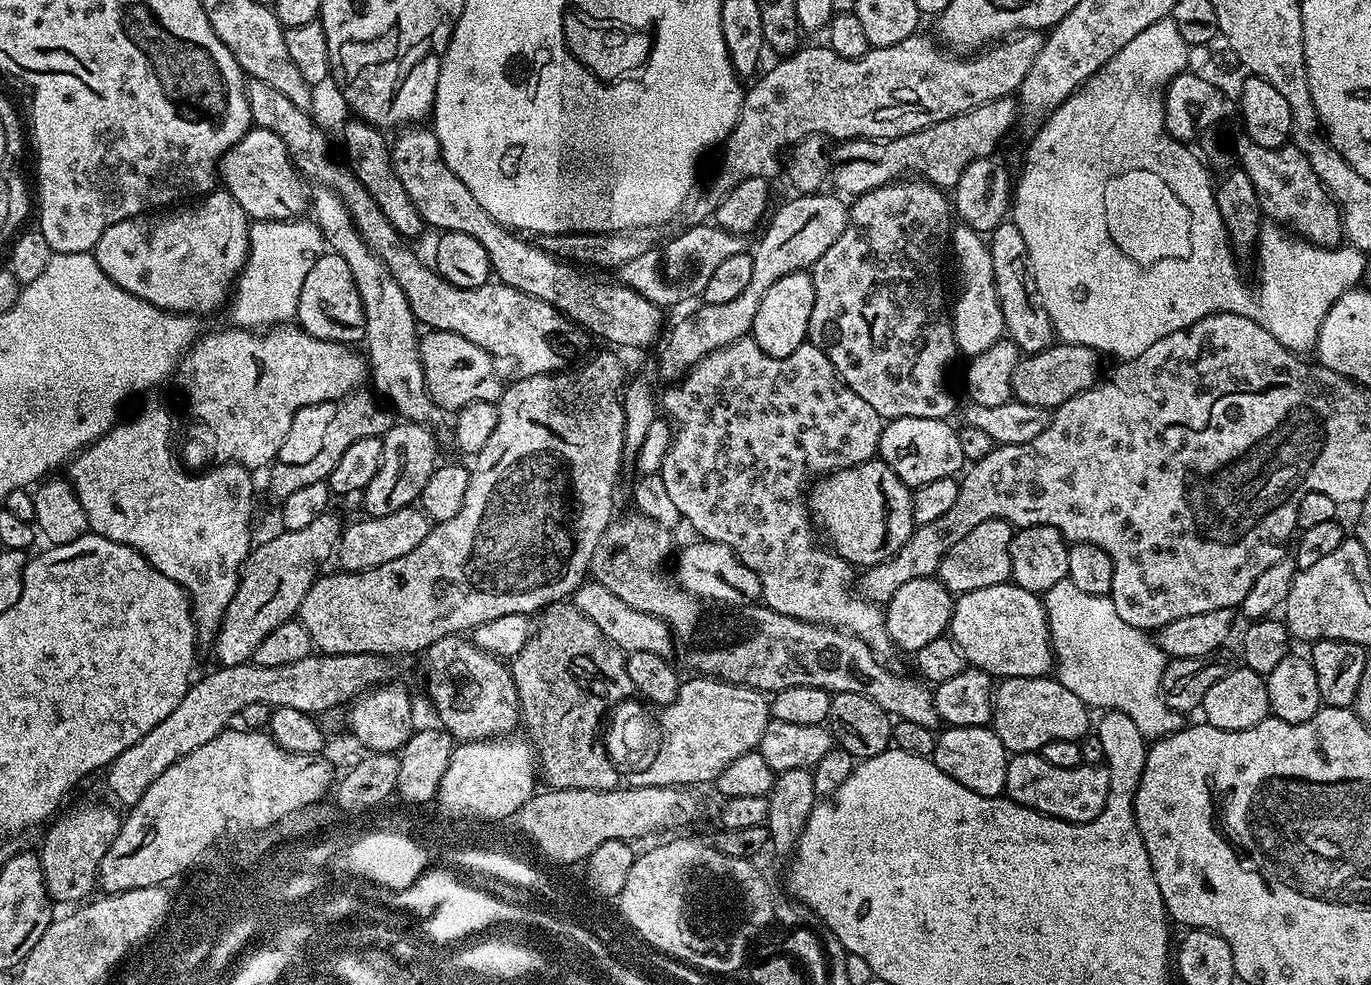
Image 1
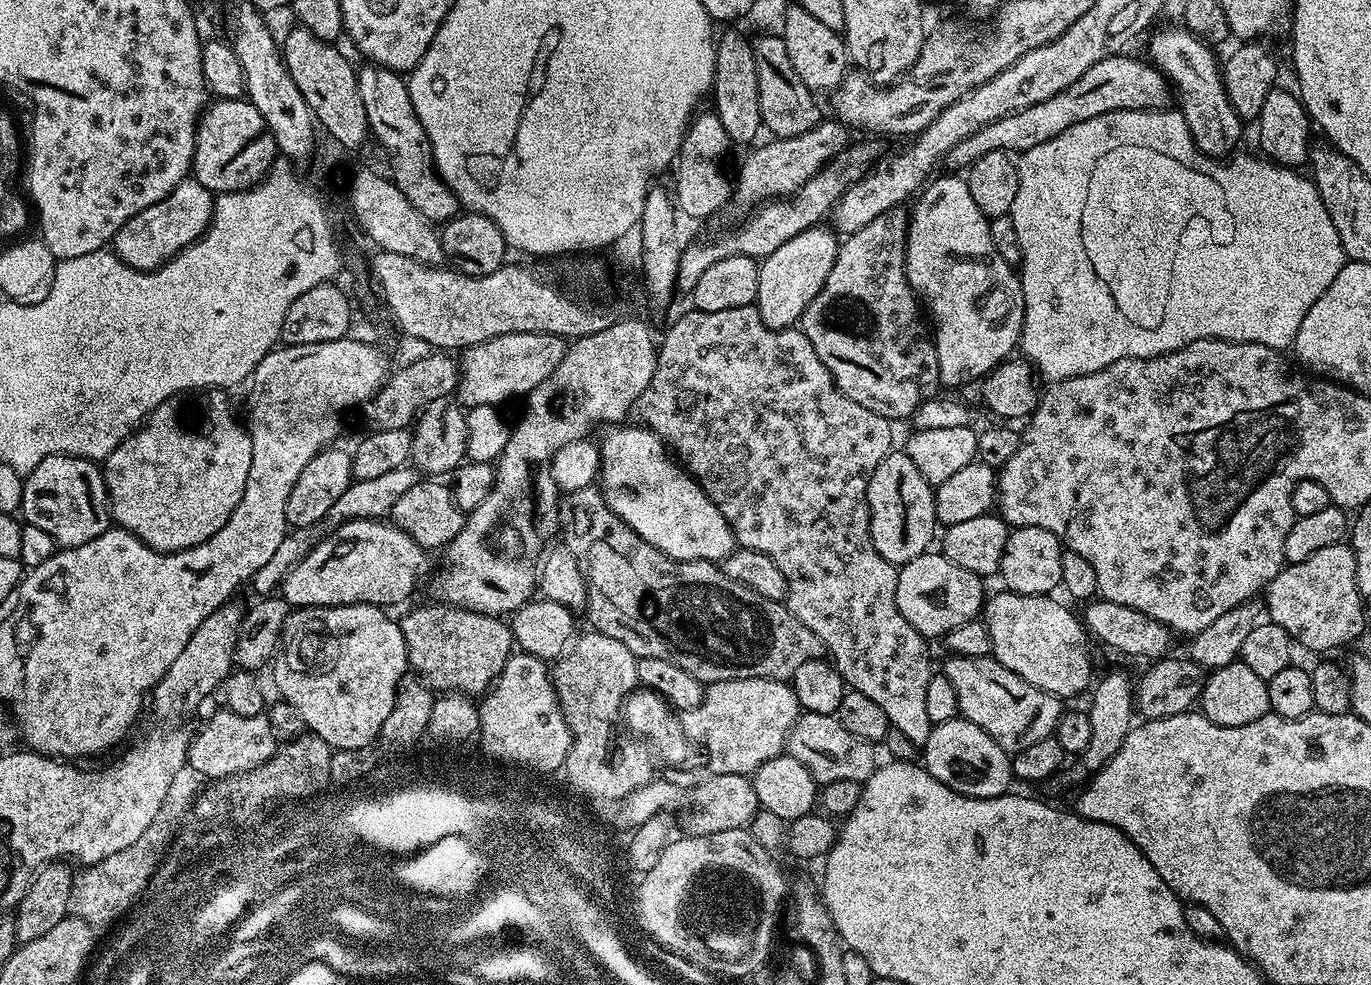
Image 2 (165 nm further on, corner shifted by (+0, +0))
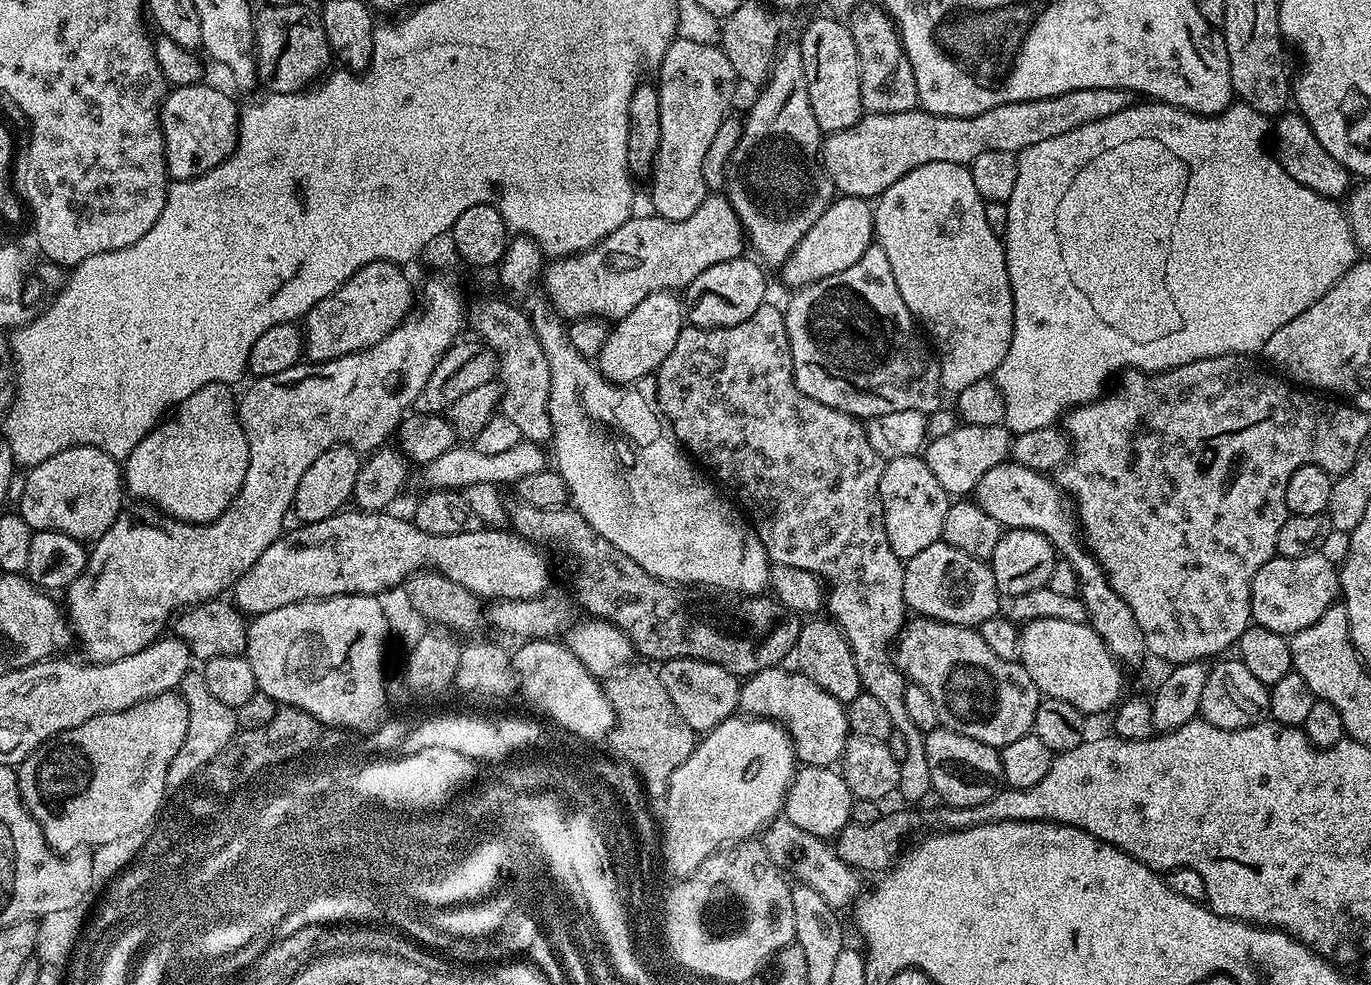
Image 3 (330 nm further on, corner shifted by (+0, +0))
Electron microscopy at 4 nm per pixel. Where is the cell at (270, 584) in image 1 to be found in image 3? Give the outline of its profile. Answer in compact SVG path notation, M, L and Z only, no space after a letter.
M179 691L167 692L166 694L158 694L149 700L138 702L126 710L118 710L114 714L98 714L94 718L82 722L82 726L62 730L57 736L52 736L42 746L35 748L16 768L16 781L26 810L32 815L34 822L38 822L38 826L53 853L76 854L81 850L88 850L84 848L95 850L101 844L113 842L117 836L124 836L125 833L132 832L132 829L140 828L140 825L144 824L144 821L148 820L148 817L152 816L152 812L156 810L156 805L160 801L164 788L166 774L170 770L170 762L174 762L174 754L178 754L178 750L182 750L182 742L186 742L187 725L188 707L184 697L180 695Z

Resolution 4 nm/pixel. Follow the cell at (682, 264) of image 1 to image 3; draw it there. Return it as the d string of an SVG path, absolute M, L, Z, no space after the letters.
M1094 86L1086 90L1070 90L1066 94L1038 98L1030 102L1006 102L1006 106L994 106L994 110L986 110L970 118L950 118L923 110L906 113L869 112L861 115L854 126L841 132L827 133L822 140L820 158L824 169L828 171L828 177L832 179L833 189L839 195L878 198L887 188L894 186L898 178L910 174L910 170L918 166L926 166L930 162L954 162L970 166L974 158L979 158L989 150L1019 154L1030 146L1038 146L1038 142L1058 138L1058 134L1070 134L1070 130L1078 130L1078 126L1086 126L1086 122L1098 122L1101 118L1110 118L1110 114L1118 114L1122 110L1131 108L1137 100L1137 93L1127 92L1124 88Z

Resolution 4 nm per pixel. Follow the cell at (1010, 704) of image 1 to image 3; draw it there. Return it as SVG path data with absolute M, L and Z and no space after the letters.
M923 618L909 619L895 641L894 663L911 683L922 686L922 690L926 690L926 694L930 694L934 707L938 709L938 718L941 725L952 732L966 734L966 738L974 738L978 742L986 742L986 746L999 750L1010 742L1015 742L1016 739L1029 735L1033 731L1032 723L1042 699L1040 687L1030 678L1030 674L1024 669L1023 664L1019 662L1006 662L1006 658L998 658L998 654L994 654L994 650L990 650L990 646L986 646L986 642L981 638L979 631L975 627L964 628L961 624L947 624L946 622Z

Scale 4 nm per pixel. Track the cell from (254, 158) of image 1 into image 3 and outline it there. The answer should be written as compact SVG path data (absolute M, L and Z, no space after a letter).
M208 82L173 87L160 104L160 129L164 135L164 153L169 177L173 181L198 178L221 164L236 148L240 137L240 114L238 104L236 108L235 102L222 89L211 88Z

